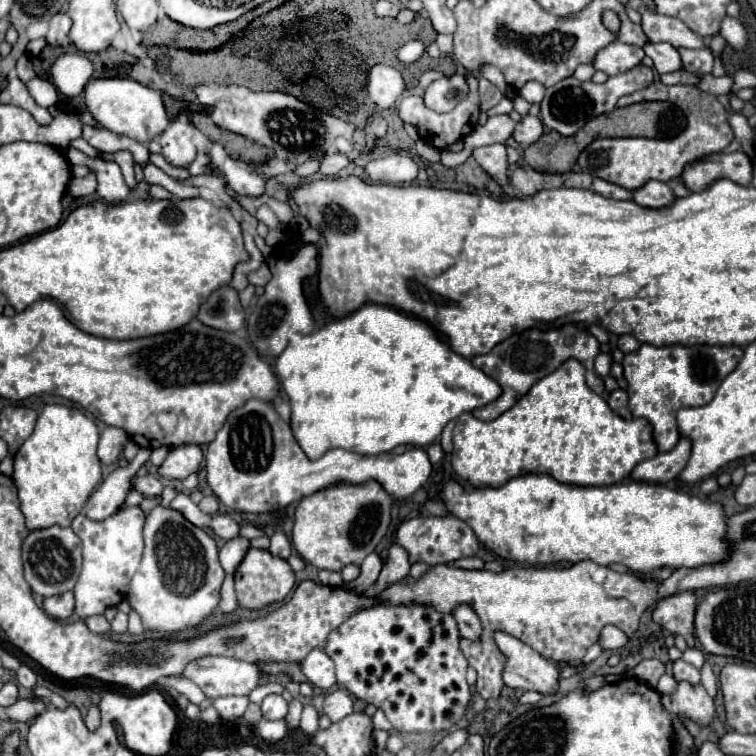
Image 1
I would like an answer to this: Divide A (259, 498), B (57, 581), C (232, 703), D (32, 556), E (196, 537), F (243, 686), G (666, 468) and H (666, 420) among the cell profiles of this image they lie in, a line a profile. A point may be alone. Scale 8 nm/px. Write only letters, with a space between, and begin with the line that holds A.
A
B D
C
E
F
G
H

